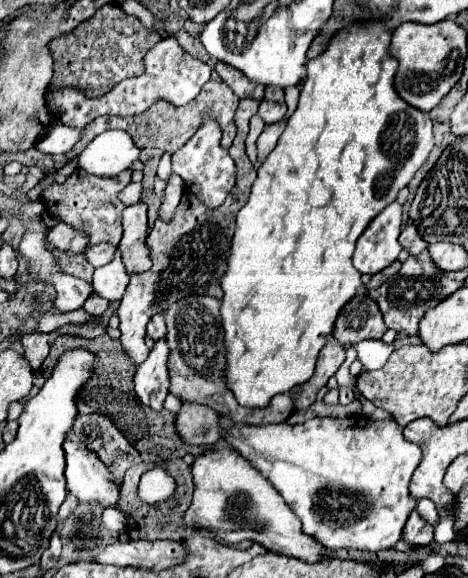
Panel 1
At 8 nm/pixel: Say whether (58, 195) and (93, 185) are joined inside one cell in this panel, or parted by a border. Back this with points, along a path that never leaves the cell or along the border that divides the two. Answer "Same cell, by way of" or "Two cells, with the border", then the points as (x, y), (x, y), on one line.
Same cell, by way of (76, 190)

